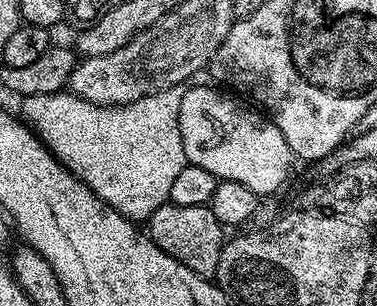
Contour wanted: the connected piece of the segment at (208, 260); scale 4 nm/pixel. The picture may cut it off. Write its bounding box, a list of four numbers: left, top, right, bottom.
[145,200,225,280]

